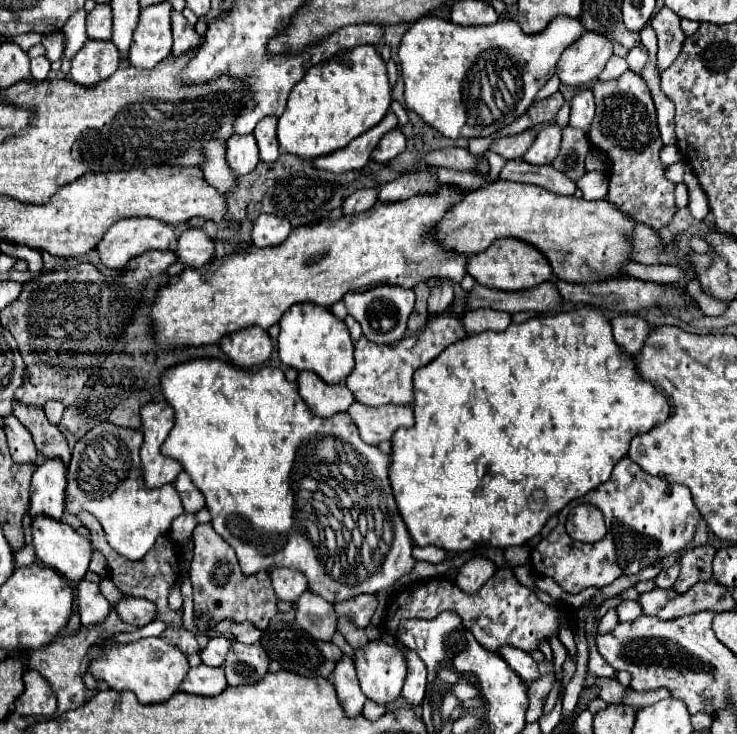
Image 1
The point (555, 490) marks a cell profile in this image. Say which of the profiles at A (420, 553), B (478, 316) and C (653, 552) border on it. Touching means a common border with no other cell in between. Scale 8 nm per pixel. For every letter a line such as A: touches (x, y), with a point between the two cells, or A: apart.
A: touches (431, 545)
B: touches (490, 330)
C: touches (595, 486)

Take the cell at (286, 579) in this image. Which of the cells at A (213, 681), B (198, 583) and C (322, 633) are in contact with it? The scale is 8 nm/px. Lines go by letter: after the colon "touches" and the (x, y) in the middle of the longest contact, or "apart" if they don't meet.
A: apart
B: touches (272, 586)
C: touches (300, 596)

